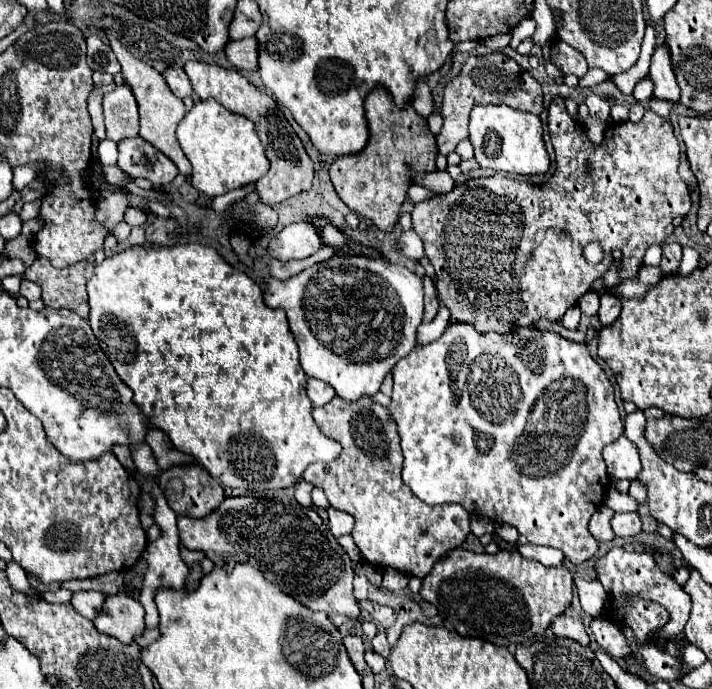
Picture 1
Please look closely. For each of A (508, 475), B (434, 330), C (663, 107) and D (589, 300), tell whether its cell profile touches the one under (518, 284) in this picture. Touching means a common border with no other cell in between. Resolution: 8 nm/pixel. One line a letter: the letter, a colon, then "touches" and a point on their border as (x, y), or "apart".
A: touches (489, 332)
B: touches (448, 313)
C: touches (658, 114)
D: touches (582, 295)

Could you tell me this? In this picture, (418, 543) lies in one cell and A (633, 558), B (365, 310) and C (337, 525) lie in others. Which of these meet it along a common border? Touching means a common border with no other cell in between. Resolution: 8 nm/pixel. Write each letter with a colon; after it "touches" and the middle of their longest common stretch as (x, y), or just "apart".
A: apart
B: touches (353, 400)
C: touches (348, 514)

